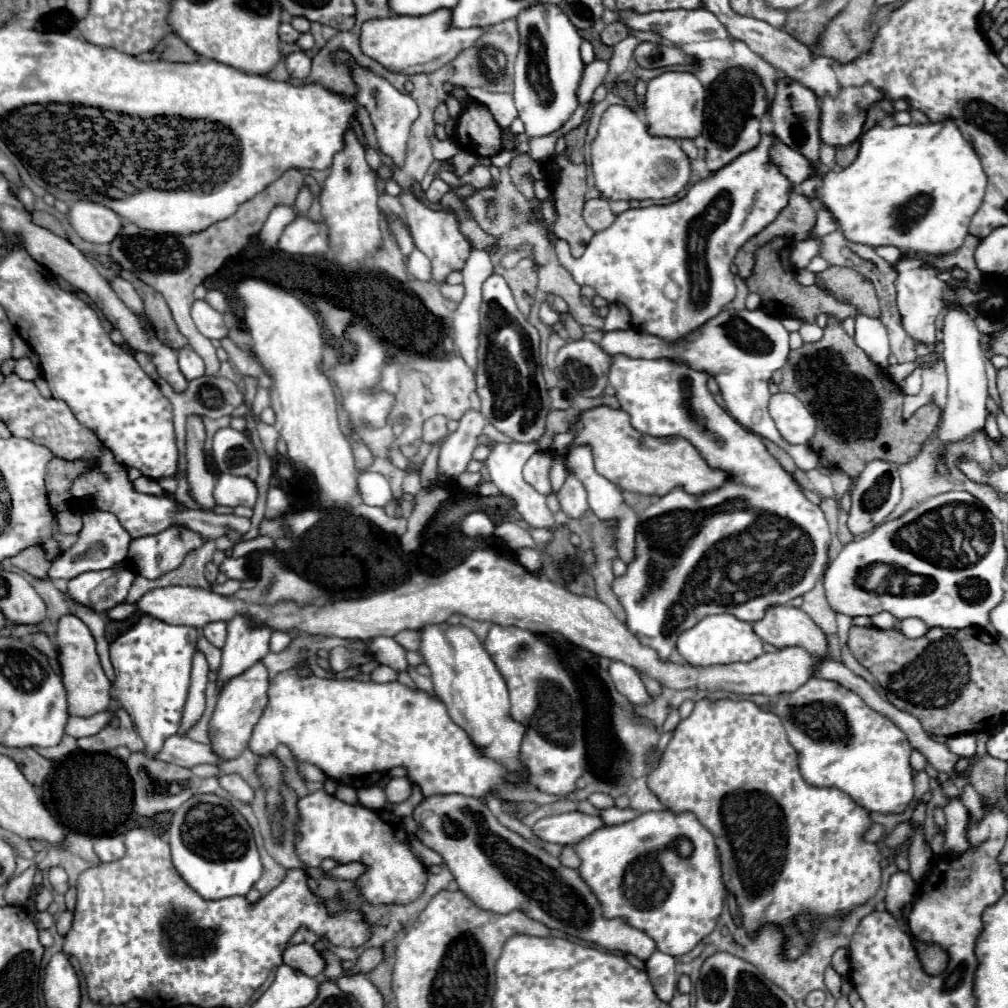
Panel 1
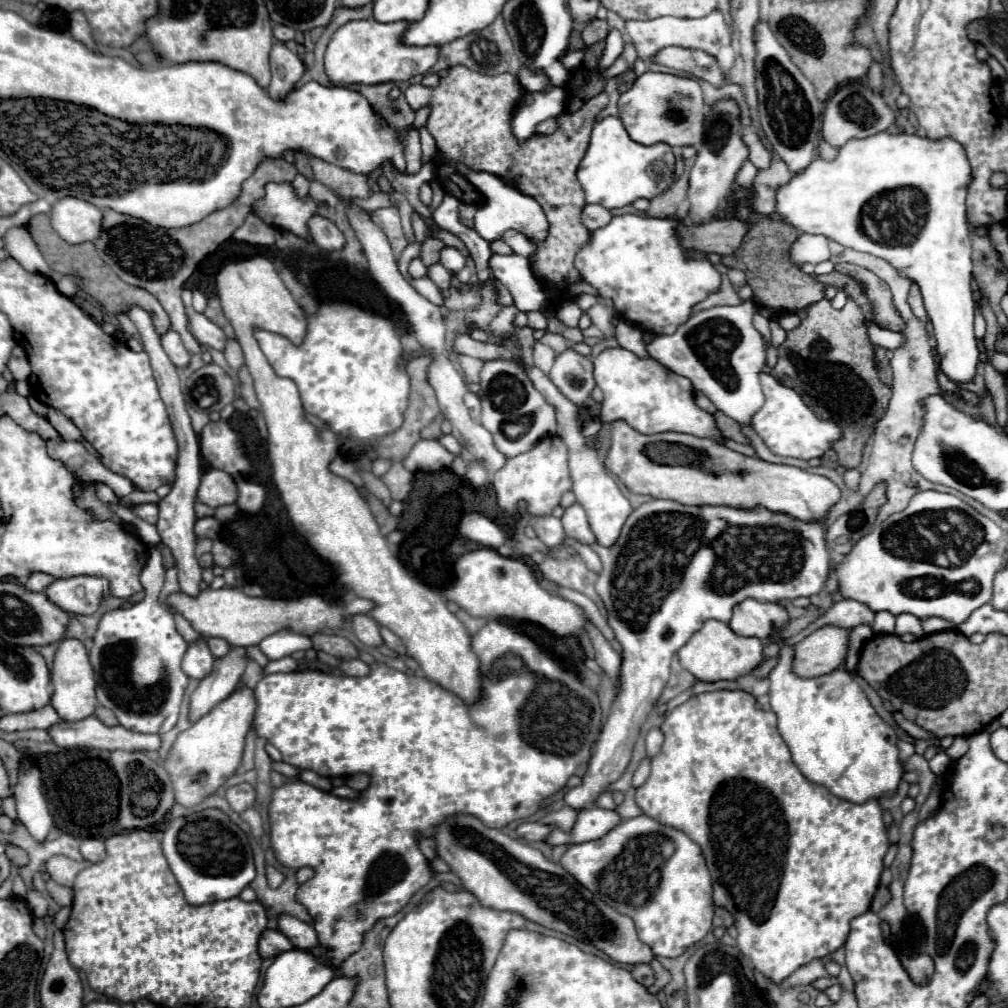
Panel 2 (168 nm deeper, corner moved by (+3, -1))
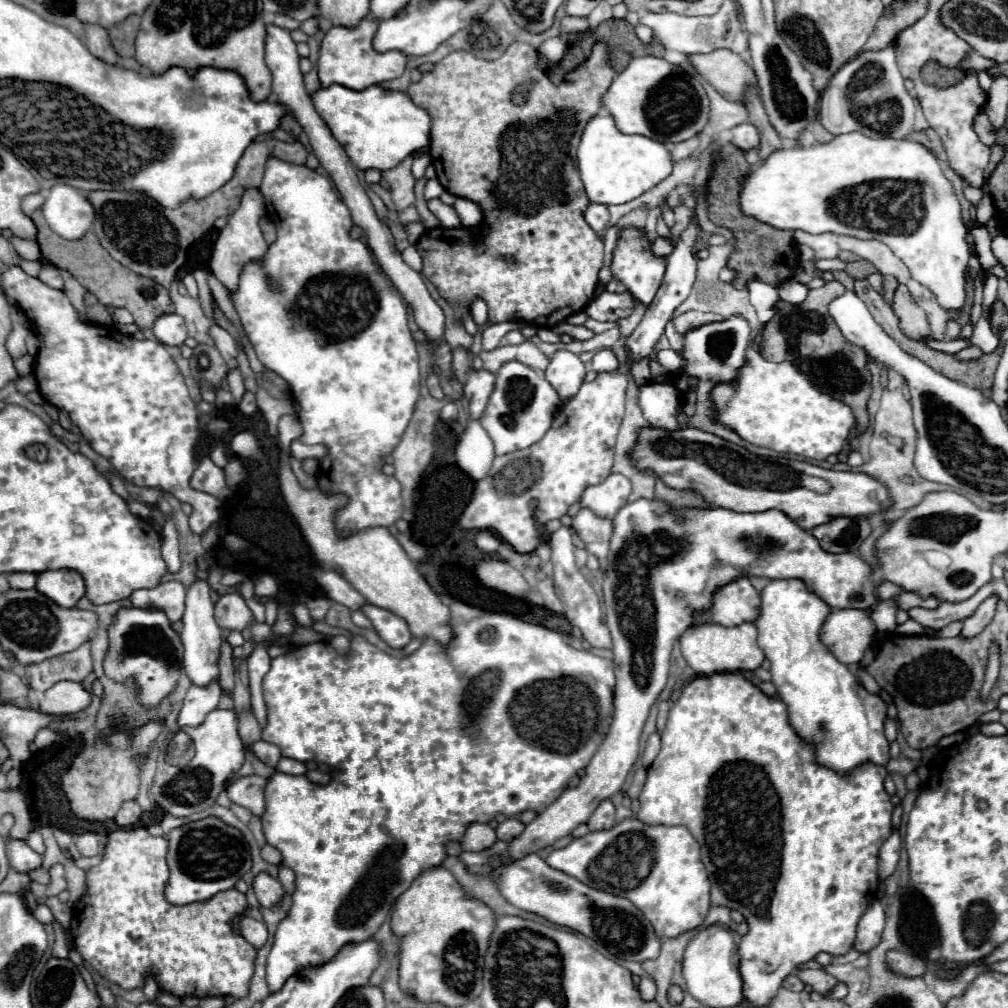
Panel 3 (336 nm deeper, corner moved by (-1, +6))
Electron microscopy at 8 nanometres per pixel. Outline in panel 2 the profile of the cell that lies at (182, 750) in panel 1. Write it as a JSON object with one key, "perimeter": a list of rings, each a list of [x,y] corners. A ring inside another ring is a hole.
{"perimeter":[[[97,717],[81,719],[81,721],[61,721],[49,729],[53,741],[63,747],[77,749],[97,749],[97,751],[159,751],[161,737],[159,735],[143,735],[129,731],[121,725],[107,727]]]}

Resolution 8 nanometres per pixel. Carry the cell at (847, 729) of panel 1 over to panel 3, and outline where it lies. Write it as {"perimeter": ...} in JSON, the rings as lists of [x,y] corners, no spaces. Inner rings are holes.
{"perimeter":[[[797,578],[771,580],[759,592],[759,598],[761,598],[759,616],[753,622],[759,632],[759,646],[765,652],[765,658],[771,662],[773,684],[777,688],[779,698],[789,708],[791,726],[801,738],[815,744],[817,762],[827,768],[833,768],[839,774],[845,774],[847,770],[863,762],[885,766],[889,760],[889,742],[883,732],[883,720],[887,716],[887,706],[879,696],[869,694],[859,684],[859,680],[849,672],[849,668],[841,664],[821,642],[819,632],[831,608],[815,592],[811,592],[803,580],[797,580]]]}

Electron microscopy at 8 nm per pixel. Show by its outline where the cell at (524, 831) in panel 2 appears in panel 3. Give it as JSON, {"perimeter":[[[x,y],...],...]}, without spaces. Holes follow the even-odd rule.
{"perimeter":[[[509,818],[509,820],[501,822],[501,824],[497,824],[495,834],[497,834],[497,840],[511,840],[513,836],[521,834],[523,828],[525,828],[525,824],[521,824],[521,822],[515,820],[515,818]]]}

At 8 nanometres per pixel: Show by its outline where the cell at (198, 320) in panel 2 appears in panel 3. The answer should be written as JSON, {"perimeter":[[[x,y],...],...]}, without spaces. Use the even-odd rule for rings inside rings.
{"perimeter":[[[215,324],[215,326],[211,328],[209,336],[213,338],[217,350],[221,352],[227,368],[229,368],[229,370],[235,370],[235,366],[237,366],[237,360],[235,360],[235,358],[237,358],[237,348],[235,348],[235,342],[233,342],[233,338],[229,336],[229,332],[225,332],[223,328],[219,328],[219,326]]]}

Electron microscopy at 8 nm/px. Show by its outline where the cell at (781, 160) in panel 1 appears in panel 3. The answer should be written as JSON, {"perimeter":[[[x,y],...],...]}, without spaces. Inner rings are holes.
{"perimeter":[[[739,124],[739,126],[735,126],[733,130],[731,130],[731,134],[733,134],[733,144],[737,146],[737,148],[741,148],[741,150],[749,150],[749,148],[757,148],[759,146],[759,132],[757,132],[757,128],[753,126],[753,124]]]}

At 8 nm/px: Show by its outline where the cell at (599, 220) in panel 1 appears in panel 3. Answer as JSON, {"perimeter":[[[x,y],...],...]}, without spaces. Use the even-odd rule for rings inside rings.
{"perimeter":[[[589,204],[589,208],[587,208],[587,212],[585,212],[585,220],[587,220],[587,224],[597,232],[597,234],[601,234],[605,228],[607,228],[607,224],[609,224],[609,210],[607,210],[607,206],[605,204]]]}

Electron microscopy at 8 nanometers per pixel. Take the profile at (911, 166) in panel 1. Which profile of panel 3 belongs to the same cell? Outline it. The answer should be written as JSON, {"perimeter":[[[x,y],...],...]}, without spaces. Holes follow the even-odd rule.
{"perimeter":[[[849,132],[835,136],[827,144],[779,148],[763,162],[751,166],[751,172],[741,180],[739,204],[745,216],[753,216],[779,230],[805,230],[809,234],[835,232],[863,240],[879,240],[907,264],[911,276],[925,284],[943,308],[959,312],[965,302],[965,268],[969,264],[965,234],[969,230],[961,216],[953,186],[941,172],[937,156],[919,142],[893,138],[875,140],[861,132]],[[851,188],[857,188],[857,194],[845,194],[845,190]]]}

